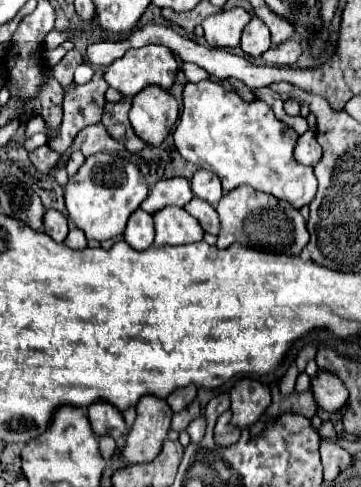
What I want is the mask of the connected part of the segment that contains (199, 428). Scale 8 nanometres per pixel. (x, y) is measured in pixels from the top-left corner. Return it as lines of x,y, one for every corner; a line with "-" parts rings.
197,417
195,421
191,421
187,433
191,435
193,443
199,443
205,437
205,417

